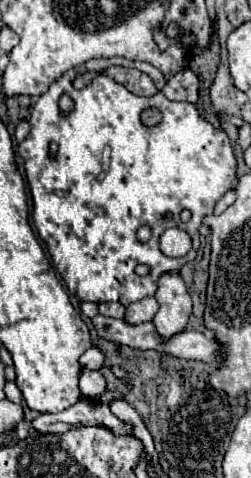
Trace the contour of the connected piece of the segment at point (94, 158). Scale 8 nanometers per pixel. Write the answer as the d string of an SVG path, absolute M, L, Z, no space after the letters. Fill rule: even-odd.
M95 58L81 66L71 68L65 72L59 80L55 80L45 94L39 96L35 106L31 108L31 130L29 136L19 144L19 156L25 164L25 174L33 198L33 224L39 232L39 238L47 244L47 250L51 254L51 260L61 274L63 282L67 284L69 294L73 294L81 302L121 302L123 306L137 302L145 296L153 296L157 292L157 280L165 272L179 272L183 264L193 262L199 250L199 226L201 220L209 214L213 214L215 204L219 198L233 188L235 176L235 154L231 148L231 140L223 130L215 130L201 114L197 112L195 104L191 102L175 102L169 100L163 92L141 98L131 94L125 86L113 82L107 76L97 76L87 88L75 90L71 80L85 70L105 70L107 66L127 66L137 68L151 76L155 86L161 90L167 84L167 78L153 68L149 62L133 62L127 58ZM67 94L73 100L73 110L63 112L59 108L59 98ZM145 108L157 108L163 118L157 126L145 128L139 120L139 114ZM49 144L59 144L59 158L49 158ZM187 208L193 216L185 224L179 218L179 212ZM147 224L151 228L151 238L147 242L137 240L137 230ZM167 228L181 228L185 230L191 240L193 248L191 254L169 260L159 250L159 236ZM137 264L147 264L151 268L149 276L137 276L135 268Z

